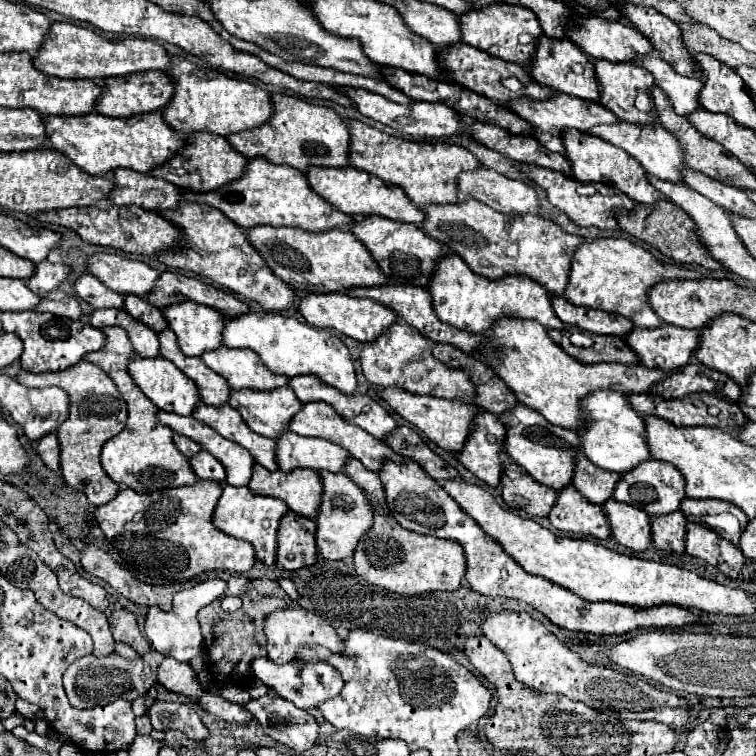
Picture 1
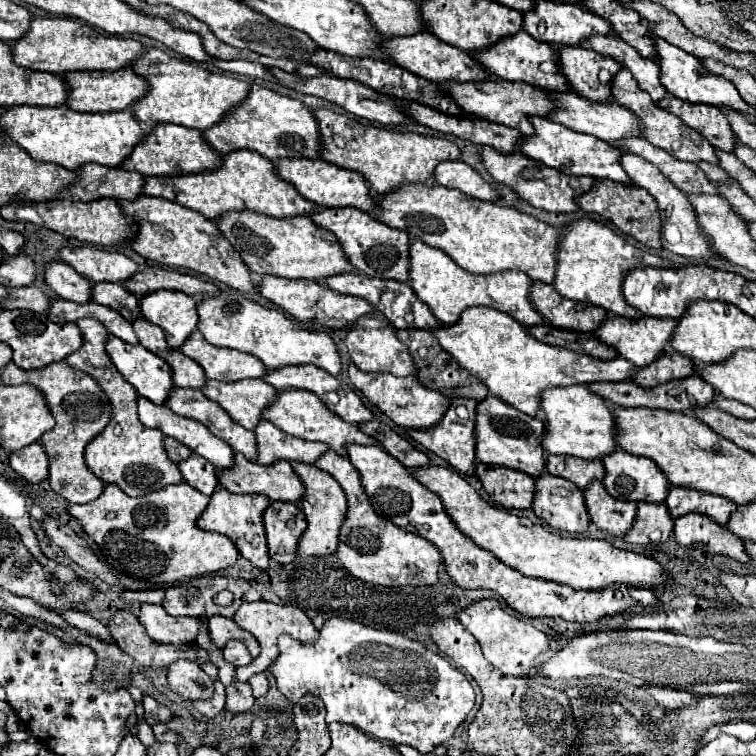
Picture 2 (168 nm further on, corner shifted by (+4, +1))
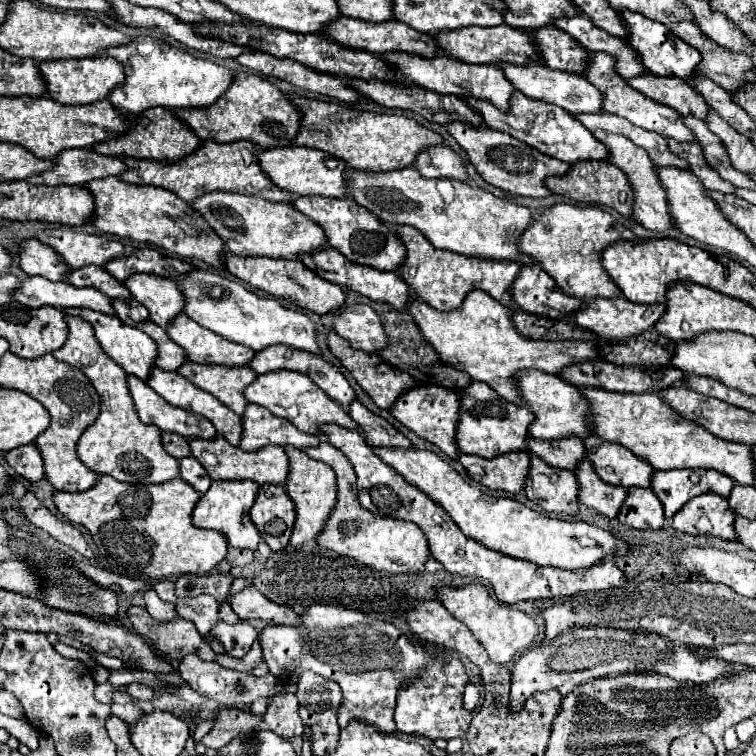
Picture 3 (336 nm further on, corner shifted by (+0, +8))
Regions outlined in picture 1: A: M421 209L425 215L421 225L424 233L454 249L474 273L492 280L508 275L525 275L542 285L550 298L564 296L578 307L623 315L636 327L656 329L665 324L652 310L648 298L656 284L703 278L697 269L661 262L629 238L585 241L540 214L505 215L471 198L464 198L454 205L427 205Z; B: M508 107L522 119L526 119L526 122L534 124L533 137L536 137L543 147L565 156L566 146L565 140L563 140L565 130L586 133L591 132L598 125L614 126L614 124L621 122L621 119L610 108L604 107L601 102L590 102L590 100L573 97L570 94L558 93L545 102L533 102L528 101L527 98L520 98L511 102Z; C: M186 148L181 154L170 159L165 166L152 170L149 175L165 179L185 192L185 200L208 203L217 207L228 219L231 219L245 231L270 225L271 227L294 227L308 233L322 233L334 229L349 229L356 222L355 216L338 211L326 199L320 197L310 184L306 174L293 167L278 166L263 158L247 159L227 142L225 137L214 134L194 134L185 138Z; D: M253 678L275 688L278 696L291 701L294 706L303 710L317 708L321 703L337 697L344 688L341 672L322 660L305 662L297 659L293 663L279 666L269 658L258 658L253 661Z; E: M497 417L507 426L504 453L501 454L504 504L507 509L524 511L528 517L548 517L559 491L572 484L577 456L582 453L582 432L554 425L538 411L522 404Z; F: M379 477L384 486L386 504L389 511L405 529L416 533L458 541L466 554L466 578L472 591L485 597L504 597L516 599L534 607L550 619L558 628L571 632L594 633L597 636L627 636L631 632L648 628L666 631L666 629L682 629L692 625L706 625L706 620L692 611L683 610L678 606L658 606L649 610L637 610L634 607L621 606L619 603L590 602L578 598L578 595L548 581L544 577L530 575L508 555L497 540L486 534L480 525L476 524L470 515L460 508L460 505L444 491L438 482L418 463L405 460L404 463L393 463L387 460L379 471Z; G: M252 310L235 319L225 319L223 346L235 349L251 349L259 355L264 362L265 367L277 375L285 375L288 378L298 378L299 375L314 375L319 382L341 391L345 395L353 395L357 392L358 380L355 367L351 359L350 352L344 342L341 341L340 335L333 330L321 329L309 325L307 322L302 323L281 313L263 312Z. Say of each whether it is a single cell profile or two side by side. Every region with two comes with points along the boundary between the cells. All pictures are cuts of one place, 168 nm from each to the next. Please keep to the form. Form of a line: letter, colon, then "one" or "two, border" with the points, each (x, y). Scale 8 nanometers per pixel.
A: two, border (585, 242), (573, 253), (568, 273), (568, 282), (563, 295)
B: one
C: two, border (249, 159), (245, 164), (243, 175), (236, 180), (204, 193), (186, 189), (184, 191)
D: one
E: two, border (503, 453), (509, 455), (536, 480), (551, 486), (558, 492)
F: one
G: one

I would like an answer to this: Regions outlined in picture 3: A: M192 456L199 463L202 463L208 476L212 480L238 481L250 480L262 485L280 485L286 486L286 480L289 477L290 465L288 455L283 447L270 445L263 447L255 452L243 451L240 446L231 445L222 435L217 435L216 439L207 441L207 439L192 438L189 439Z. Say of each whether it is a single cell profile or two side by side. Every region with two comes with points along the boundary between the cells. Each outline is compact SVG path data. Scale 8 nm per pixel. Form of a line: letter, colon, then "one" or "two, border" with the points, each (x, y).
A: one

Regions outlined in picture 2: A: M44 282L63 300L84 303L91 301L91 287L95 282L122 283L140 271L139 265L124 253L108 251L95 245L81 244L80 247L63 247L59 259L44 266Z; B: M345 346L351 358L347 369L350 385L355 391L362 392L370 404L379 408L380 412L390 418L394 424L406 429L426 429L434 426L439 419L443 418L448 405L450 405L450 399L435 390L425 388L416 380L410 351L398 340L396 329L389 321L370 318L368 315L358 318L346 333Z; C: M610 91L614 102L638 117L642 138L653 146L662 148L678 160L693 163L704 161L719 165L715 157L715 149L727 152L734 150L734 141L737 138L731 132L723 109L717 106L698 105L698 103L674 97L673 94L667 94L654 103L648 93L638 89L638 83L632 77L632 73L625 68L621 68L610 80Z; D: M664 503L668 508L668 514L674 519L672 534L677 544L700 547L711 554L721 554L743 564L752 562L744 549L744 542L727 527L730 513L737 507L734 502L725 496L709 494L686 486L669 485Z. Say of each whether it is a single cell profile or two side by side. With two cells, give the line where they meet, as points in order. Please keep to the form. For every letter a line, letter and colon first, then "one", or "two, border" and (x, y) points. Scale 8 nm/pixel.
A: two, border (59, 259), (61, 258), (91, 283)
B: two, border (351, 360), (358, 368), (364, 371), (389, 372), (399, 376), (414, 375)
C: two, border (654, 103), (673, 113), (697, 131), (715, 148)
D: two, border (674, 519), (684, 513), (698, 512), (705, 513), (718, 523), (726, 526)

